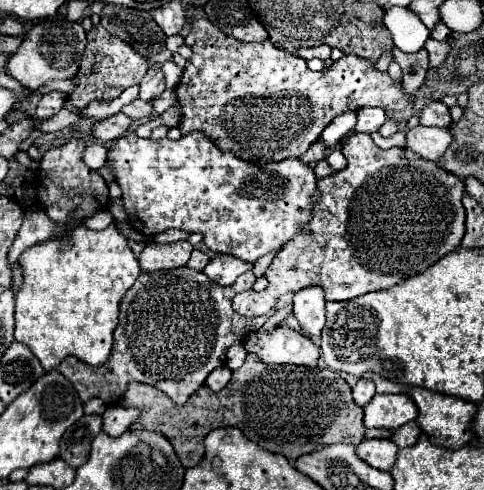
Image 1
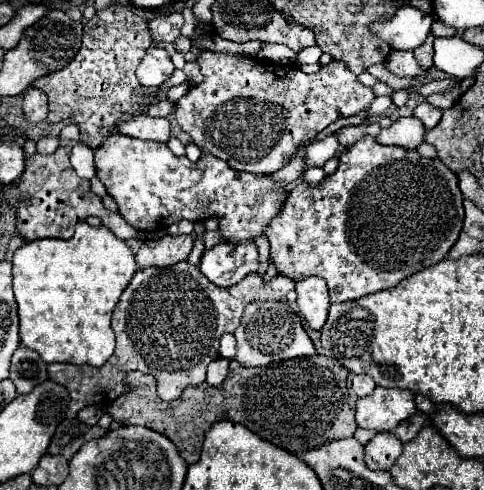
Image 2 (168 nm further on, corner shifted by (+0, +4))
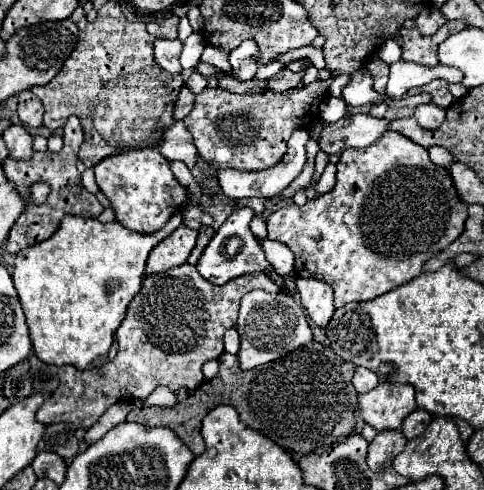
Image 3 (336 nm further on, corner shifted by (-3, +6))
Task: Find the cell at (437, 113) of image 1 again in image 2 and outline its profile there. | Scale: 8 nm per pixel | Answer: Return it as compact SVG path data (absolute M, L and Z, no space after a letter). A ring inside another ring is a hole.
M422 102L420 106L416 106L414 116L416 116L416 118L420 118L420 120L424 122L424 126L430 130L430 128L434 128L434 126L440 122L442 110L440 110L440 108L436 108L436 106L432 106L432 104L428 104L428 102Z

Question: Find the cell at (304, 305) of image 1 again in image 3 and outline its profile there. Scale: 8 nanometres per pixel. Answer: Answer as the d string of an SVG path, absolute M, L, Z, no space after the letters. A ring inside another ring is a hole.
M299 278L295 284L301 296L301 304L307 310L309 318L319 328L325 328L335 312L331 288L321 280L309 280L309 278Z

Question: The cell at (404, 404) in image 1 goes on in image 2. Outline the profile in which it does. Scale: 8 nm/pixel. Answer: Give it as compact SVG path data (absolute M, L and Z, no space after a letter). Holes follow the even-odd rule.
M376 388L370 396L358 398L356 402L356 424L360 428L370 428L378 432L394 432L396 426L412 416L416 412L414 404L414 394L410 390L400 390L400 388Z

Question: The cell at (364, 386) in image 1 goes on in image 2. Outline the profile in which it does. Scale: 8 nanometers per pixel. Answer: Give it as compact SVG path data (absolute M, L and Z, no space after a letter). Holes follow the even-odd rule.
M356 374L354 380L352 380L352 390L354 390L360 398L372 394L374 388L376 388L376 384L374 384L374 380L372 380L368 374Z

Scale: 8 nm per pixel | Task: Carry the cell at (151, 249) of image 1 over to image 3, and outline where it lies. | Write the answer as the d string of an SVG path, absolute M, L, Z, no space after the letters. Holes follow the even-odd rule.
M181 224L171 236L161 240L149 254L145 274L157 274L165 272L169 268L181 266L187 262L193 246L197 240L197 230L191 230L189 226Z

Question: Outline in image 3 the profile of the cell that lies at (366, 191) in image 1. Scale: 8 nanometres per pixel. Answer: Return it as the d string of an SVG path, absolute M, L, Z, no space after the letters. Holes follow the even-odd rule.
M385 132L375 144L367 146L367 148L361 148L361 150L347 150L341 154L339 162L337 162L337 184L331 192L323 194L323 196L317 196L313 200L307 200L305 206L295 206L295 204L289 204L289 206L283 206L279 208L277 212L273 212L269 218L267 218L267 238L269 240L277 240L277 242L283 242L285 246L289 246L295 254L295 272L299 276L307 276L307 278L317 278L317 280L323 280L325 284L329 284L333 288L333 294L335 294L335 306L341 308L349 302L367 302L367 300L373 300L401 284L407 284L409 280L413 280L415 276L421 274L421 266L425 260L429 260L431 256L439 254L441 250L445 250L465 228L465 220L467 220L467 206L459 200L457 192L455 192L455 186L451 182L451 176L445 168L433 164L429 160L429 152L427 148L415 144L413 140L407 140L405 136L397 134L397 132Z

